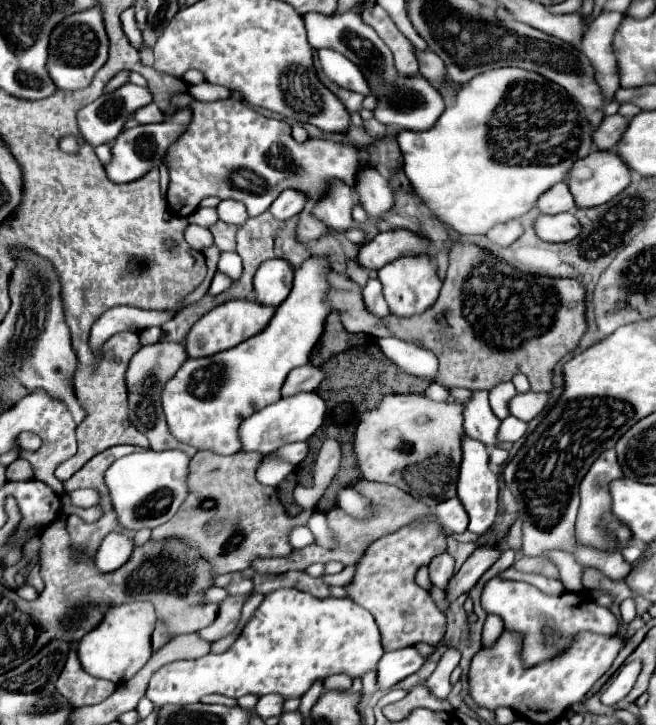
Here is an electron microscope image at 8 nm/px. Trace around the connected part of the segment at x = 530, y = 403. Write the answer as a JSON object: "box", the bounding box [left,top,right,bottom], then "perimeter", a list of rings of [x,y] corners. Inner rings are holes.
{"box":[509,392,549,422],"perimeter":[[[525,392],[525,394],[517,394],[509,400],[509,412],[513,416],[517,416],[523,422],[533,420],[537,414],[543,412],[543,408],[549,404],[549,394],[543,392]]]}

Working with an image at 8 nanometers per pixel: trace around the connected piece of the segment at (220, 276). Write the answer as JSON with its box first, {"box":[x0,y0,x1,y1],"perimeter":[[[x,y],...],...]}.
{"box":[209,272,231,294],"perimeter":[[[217,272],[213,282],[211,282],[209,294],[221,294],[225,288],[229,288],[229,284],[231,284],[231,278],[227,274],[223,274],[223,272]]]}

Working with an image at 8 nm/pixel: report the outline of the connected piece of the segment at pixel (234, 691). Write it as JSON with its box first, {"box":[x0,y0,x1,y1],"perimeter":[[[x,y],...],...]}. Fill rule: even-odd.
{"box":[145,588,383,708],"perimeter":[[[279,588],[265,596],[227,652],[165,664],[151,676],[145,696],[155,708],[163,704],[193,704],[205,694],[223,694],[235,700],[245,694],[301,698],[319,678],[325,680],[333,674],[365,676],[377,668],[383,654],[375,618],[353,600],[313,598],[293,588]]]}

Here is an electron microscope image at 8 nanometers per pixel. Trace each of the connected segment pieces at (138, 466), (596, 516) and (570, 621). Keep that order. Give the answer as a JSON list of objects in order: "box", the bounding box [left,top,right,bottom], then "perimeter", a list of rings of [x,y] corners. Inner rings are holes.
[{"box":[105,450,189,532],"perimeter":[[[141,450],[115,460],[105,472],[105,484],[109,488],[113,510],[125,530],[137,532],[143,528],[157,528],[173,518],[187,496],[187,466],[189,456],[181,450]]]},{"box":[575,450,623,550],"perimeter":[[[605,450],[605,452],[591,464],[589,472],[585,474],[585,478],[581,480],[581,486],[579,486],[581,506],[579,506],[579,514],[577,514],[577,522],[575,522],[575,536],[577,536],[577,542],[579,542],[579,544],[593,546],[593,548],[599,548],[599,550],[617,550],[617,546],[615,546],[615,542],[613,542],[613,536],[611,536],[609,532],[605,532],[603,528],[599,528],[601,516],[611,510],[609,482],[611,482],[611,480],[617,480],[617,478],[623,478],[623,472],[621,472],[621,468],[619,468],[619,464],[617,464],[615,450]]]},{"box":[481,576,617,666],"perimeter":[[[499,576],[491,578],[485,584],[481,604],[487,610],[487,614],[501,616],[507,630],[519,630],[525,634],[523,660],[527,666],[557,656],[569,646],[571,638],[581,630],[597,634],[617,632],[617,618],[611,614],[611,610],[597,606],[591,598],[581,600],[581,594],[573,592],[565,592],[561,596],[547,596],[527,582],[513,582]]]}]

